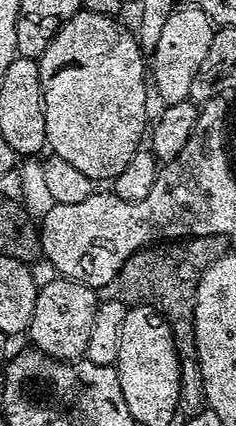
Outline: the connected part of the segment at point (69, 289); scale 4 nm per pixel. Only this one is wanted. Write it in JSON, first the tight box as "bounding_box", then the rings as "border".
{"bounding_box":[28,277,100,361],"border":[[[57,277],[54,281],[38,288],[36,309],[32,309],[32,321],[28,338],[33,346],[53,359],[74,361],[85,356],[88,349],[88,336],[92,330],[92,317],[100,302],[97,290],[74,279]]]}

